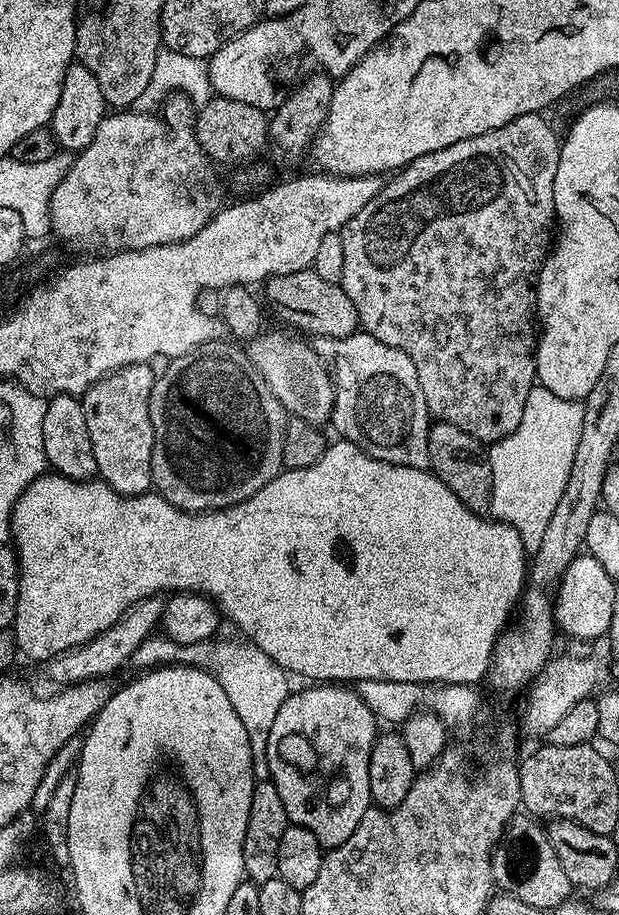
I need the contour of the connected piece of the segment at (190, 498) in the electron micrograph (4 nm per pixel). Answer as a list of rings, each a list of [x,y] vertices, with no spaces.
[[[224,338],[205,340],[202,344],[197,344],[192,351],[184,356],[177,356],[171,361],[172,364],[163,373],[157,375],[152,393],[150,394],[150,422],[154,426],[154,450],[152,451],[152,488],[159,495],[166,498],[174,506],[178,506],[184,512],[214,512],[218,508],[232,508],[238,502],[250,498],[266,482],[270,482],[274,477],[280,475],[284,468],[282,458],[282,442],[284,441],[284,426],[286,423],[286,413],[276,399],[271,390],[266,386],[266,382],[256,372],[248,358],[248,353],[239,343],[227,344]]]

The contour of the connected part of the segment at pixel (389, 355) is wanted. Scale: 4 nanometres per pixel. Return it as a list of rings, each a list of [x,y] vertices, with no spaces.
[[[363,330],[337,340],[317,339],[314,347],[324,357],[330,369],[332,386],[336,390],[336,404],[332,408],[330,421],[331,427],[336,427],[335,435],[351,444],[357,444],[366,455],[373,456],[375,460],[385,460],[398,466],[431,469],[428,445],[430,413],[426,398],[422,398],[422,386],[418,386],[418,370],[412,359],[400,348],[386,346],[386,342],[378,342],[378,338]]]

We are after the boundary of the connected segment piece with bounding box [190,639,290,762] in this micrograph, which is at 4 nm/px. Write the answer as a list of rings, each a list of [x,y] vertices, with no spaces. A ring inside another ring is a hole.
[[[217,639],[209,644],[191,645],[190,652],[192,652],[193,658],[196,659],[193,661],[204,662],[200,660],[204,660],[208,656],[209,662],[216,664],[216,668],[214,667],[216,681],[220,683],[222,690],[226,690],[226,698],[230,698],[234,711],[238,713],[238,718],[242,721],[242,730],[246,730],[246,738],[250,738],[253,761],[267,761],[270,729],[274,726],[274,718],[278,715],[278,710],[282,710],[282,702],[286,702],[286,698],[290,694],[290,687],[288,688],[289,673],[285,672],[282,666],[274,663],[270,658],[270,654],[266,654],[254,643],[243,642],[244,644],[239,644],[236,640],[219,640]]]

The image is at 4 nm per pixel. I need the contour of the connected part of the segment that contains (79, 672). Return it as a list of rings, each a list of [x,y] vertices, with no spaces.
[[[149,598],[140,601],[133,608],[129,608],[128,613],[114,626],[110,626],[102,634],[98,634],[88,644],[83,644],[80,648],[71,648],[68,652],[47,661],[46,668],[48,668],[49,678],[56,683],[56,686],[67,686],[81,684],[83,680],[113,677],[114,672],[127,665],[130,654],[134,654],[134,650],[138,650],[138,646],[142,646],[142,642],[148,636],[153,635],[163,612],[163,599]]]

